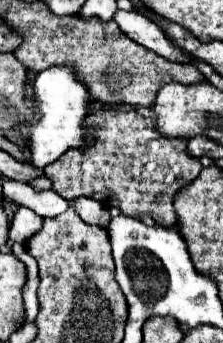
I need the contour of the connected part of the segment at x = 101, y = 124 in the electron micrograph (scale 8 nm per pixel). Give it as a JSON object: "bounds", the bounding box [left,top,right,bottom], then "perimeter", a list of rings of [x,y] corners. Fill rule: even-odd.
{"bounds":[44,110,202,226],"perimeter":[[[98,110],[94,112],[94,124],[96,140],[92,146],[84,150],[68,150],[64,156],[60,156],[60,160],[52,162],[44,170],[46,178],[50,178],[54,184],[54,190],[66,200],[86,196],[98,200],[106,208],[118,206],[126,216],[148,214],[162,226],[174,226],[178,222],[178,214],[174,210],[174,196],[180,192],[180,188],[190,184],[202,170],[200,160],[188,156],[186,152],[188,138],[170,138],[160,134],[156,128],[156,118],[144,118],[136,110]]]}

